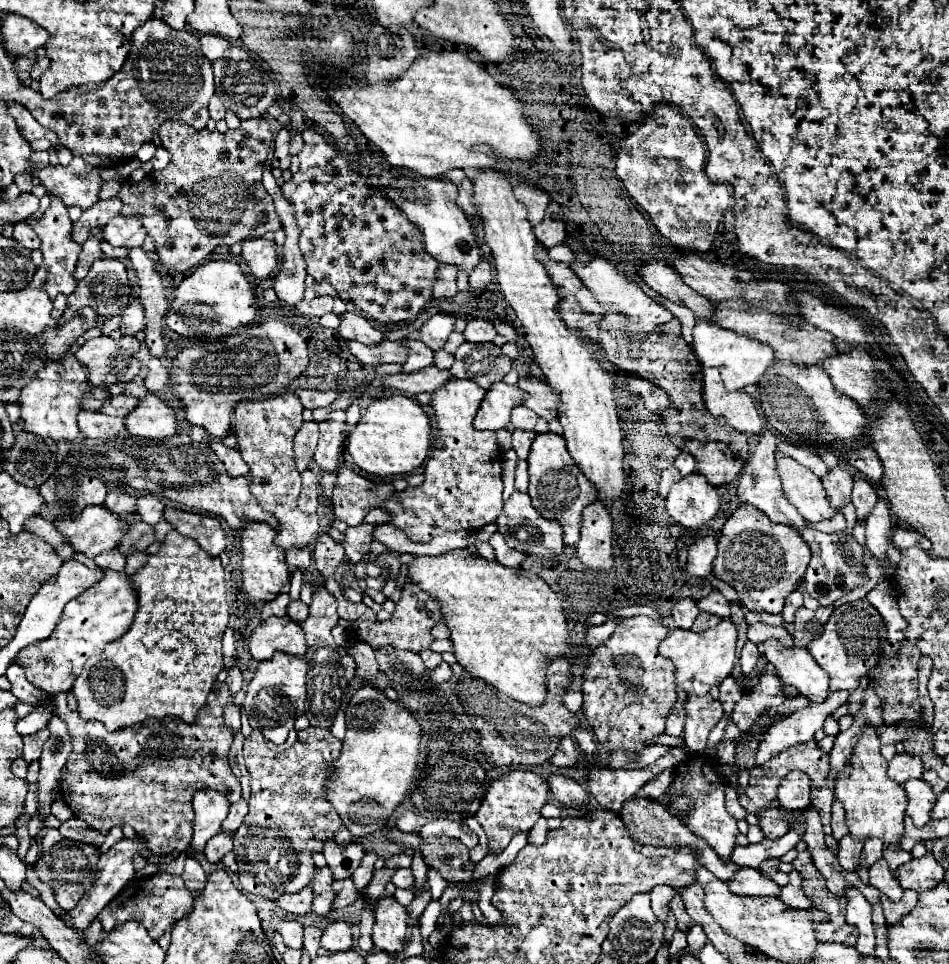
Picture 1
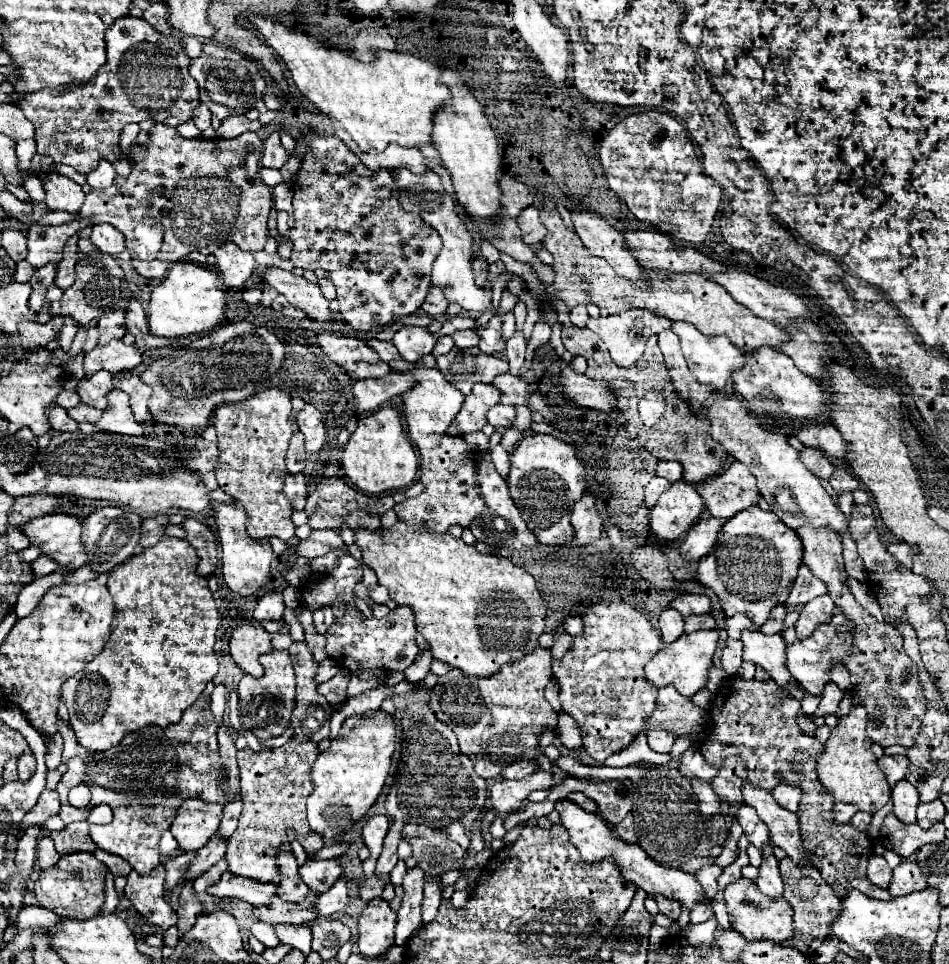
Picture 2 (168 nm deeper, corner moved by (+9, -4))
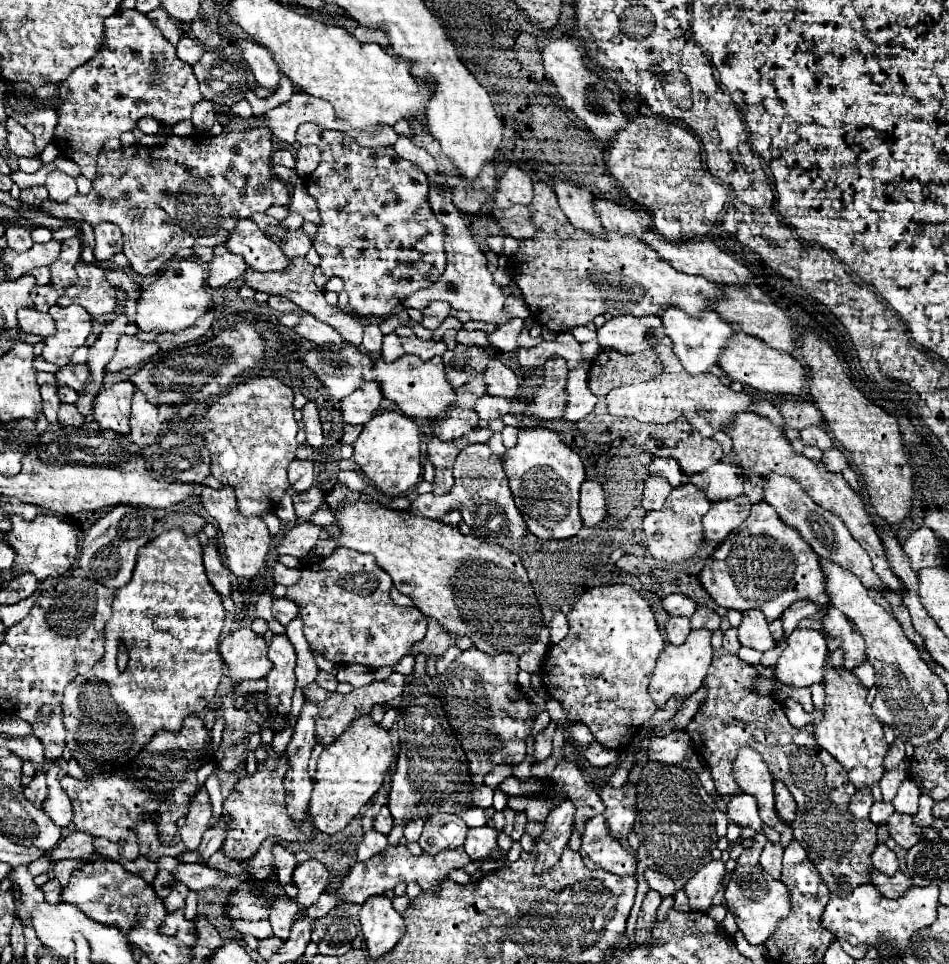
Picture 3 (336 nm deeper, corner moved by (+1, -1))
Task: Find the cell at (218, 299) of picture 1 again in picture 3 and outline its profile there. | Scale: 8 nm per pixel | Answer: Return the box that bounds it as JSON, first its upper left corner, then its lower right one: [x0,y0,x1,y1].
[137,259,211,331]

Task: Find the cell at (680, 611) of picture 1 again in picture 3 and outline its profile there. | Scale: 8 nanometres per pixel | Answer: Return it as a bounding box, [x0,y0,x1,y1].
[665,615,691,645]

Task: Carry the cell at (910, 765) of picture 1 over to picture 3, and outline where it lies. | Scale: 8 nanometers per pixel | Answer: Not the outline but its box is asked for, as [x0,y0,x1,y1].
[885,739,907,771]

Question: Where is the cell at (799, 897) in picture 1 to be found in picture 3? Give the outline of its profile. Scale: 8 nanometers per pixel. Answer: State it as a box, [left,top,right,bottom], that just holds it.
[761,825,783,879]

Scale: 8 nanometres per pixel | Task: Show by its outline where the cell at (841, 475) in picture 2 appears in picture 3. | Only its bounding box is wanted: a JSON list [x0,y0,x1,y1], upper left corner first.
[823,447,849,473]

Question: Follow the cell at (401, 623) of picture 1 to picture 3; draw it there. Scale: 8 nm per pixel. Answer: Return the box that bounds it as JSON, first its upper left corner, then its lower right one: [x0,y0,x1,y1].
[287,547,427,669]

